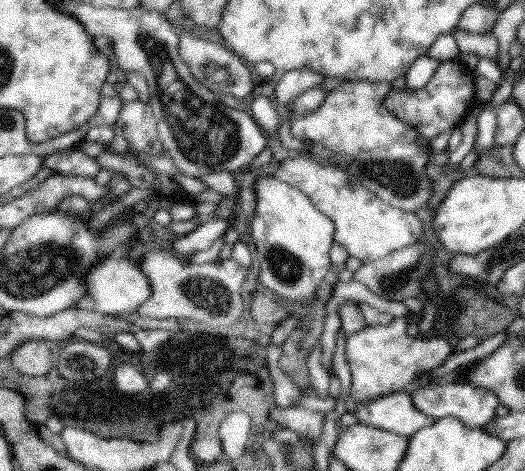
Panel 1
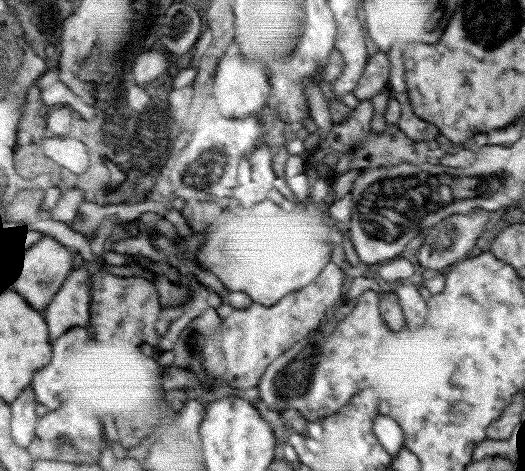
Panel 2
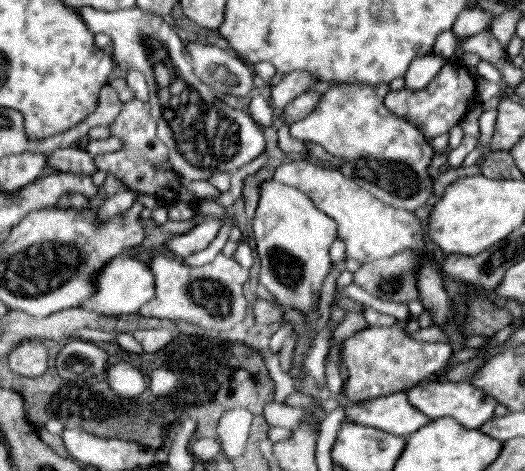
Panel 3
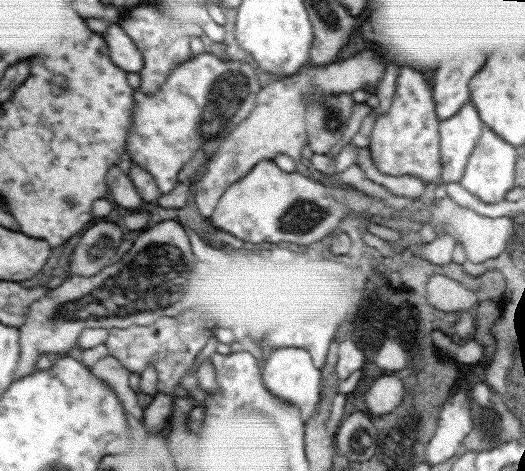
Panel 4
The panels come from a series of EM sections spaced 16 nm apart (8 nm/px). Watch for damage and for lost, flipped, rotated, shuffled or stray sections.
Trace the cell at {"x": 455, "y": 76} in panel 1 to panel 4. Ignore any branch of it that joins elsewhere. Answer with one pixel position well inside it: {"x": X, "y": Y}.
{"x": 157, "y": 34}

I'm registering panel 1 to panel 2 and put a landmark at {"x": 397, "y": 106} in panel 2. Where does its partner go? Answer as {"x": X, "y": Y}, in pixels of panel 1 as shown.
{"x": 93, "y": 130}

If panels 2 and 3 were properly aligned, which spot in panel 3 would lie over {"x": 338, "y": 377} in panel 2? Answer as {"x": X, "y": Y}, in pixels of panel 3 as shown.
{"x": 382, "y": 136}

